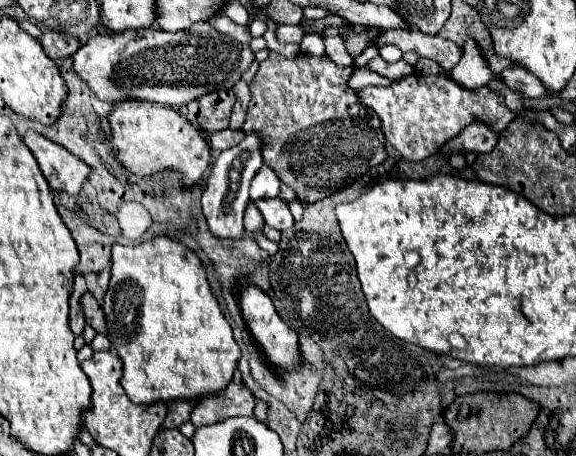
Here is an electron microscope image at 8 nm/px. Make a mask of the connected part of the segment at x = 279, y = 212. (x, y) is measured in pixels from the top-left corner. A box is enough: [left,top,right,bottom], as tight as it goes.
[254,199,294,231]

